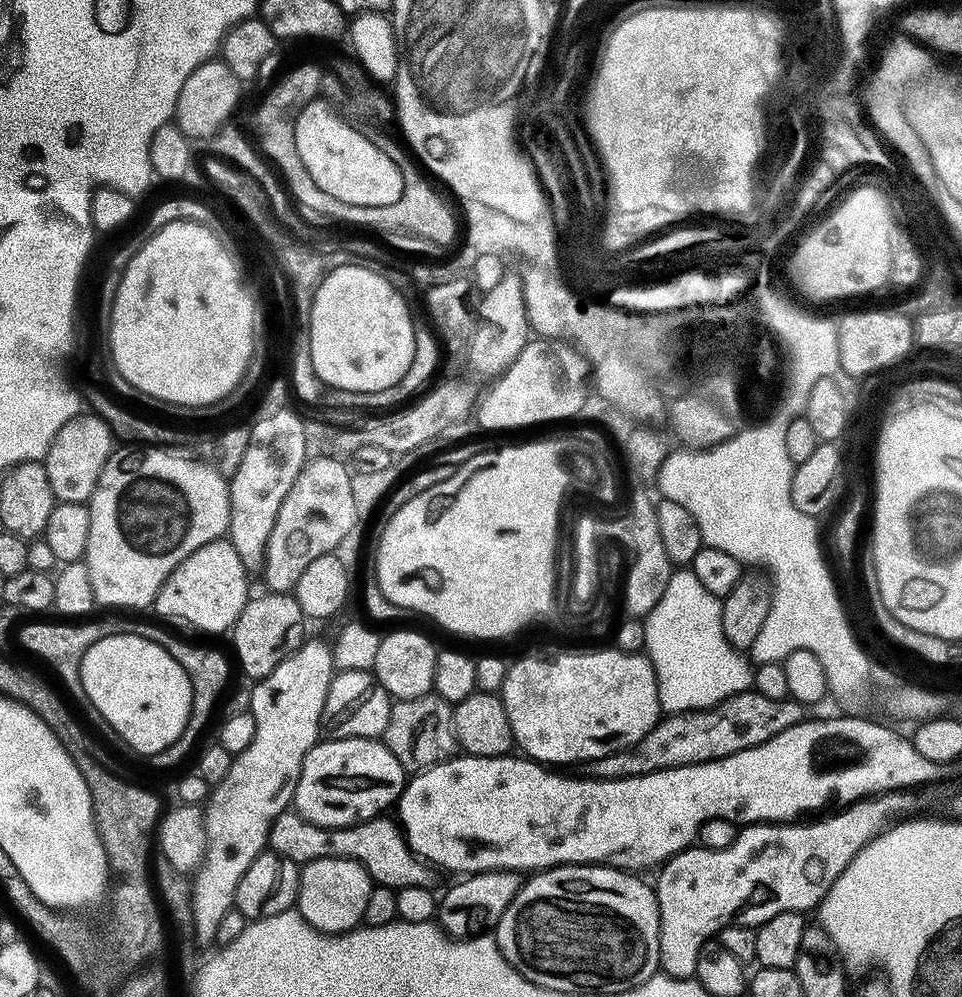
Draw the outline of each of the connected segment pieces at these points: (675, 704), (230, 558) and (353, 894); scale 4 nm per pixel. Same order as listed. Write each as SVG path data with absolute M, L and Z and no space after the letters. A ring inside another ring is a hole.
M676 570L673 571L670 582L666 582L666 591L662 598L658 598L658 606L654 606L654 610L644 620L644 647L658 682L661 713L710 708L736 692L744 692L753 687L754 668L749 657L743 651L732 648L730 642L726 642L726 634L722 630L721 603L721 597L706 590L691 570Z
M221 538L198 546L166 578L158 590L154 611L160 616L173 616L176 620L185 620L192 628L200 632L224 632L231 629L232 623L242 614L242 606L250 599L248 592L250 573L242 566L238 550L234 550L232 541Z
M314 858L299 869L299 874L294 908L307 924L329 934L361 927L373 888L370 874L361 864L350 858Z

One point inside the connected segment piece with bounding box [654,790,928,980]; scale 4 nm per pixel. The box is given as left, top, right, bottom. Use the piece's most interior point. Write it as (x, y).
(768, 869)

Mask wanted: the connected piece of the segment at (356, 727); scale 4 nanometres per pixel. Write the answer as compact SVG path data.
M337 671L326 690L326 706L322 706L320 731L329 740L375 740L383 737L386 722L390 722L393 703L393 697L377 682L372 672Z

